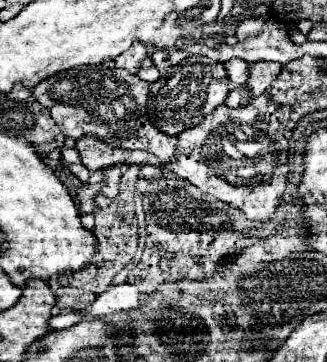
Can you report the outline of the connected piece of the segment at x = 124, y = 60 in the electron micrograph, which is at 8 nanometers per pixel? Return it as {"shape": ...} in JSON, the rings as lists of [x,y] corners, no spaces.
{"shape":[[[135,42],[129,50],[125,50],[123,54],[119,54],[115,58],[115,66],[117,68],[125,68],[131,74],[139,72],[139,62],[147,56],[147,48],[141,42]]]}

